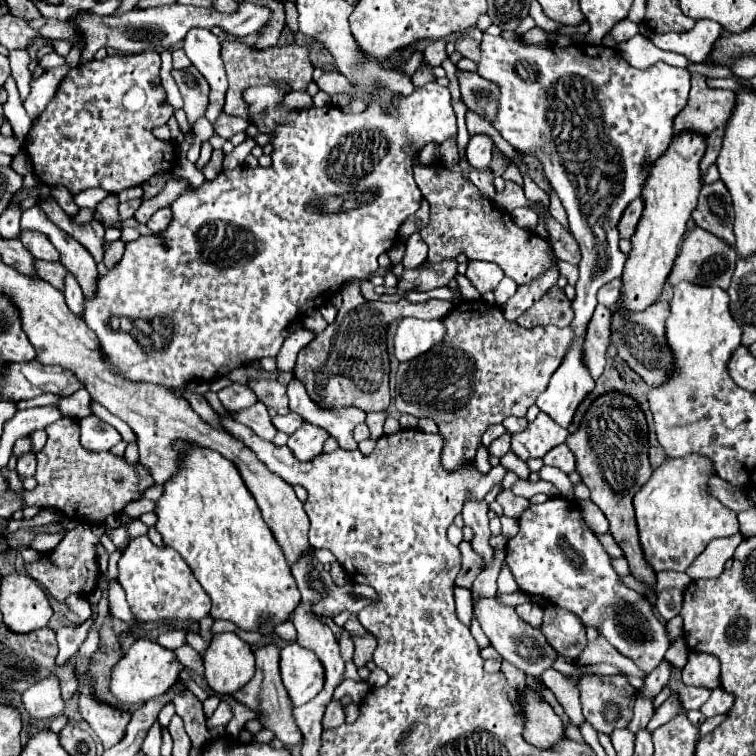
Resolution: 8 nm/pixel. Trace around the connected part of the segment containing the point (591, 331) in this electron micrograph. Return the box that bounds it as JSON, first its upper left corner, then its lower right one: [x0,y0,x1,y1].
[585,303,611,379]

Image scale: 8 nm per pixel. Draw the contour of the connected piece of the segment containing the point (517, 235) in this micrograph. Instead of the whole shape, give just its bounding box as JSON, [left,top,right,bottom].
[413,161,577,285]

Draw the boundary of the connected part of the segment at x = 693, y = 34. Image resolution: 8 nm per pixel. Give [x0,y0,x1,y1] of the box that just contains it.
[649,19,721,63]

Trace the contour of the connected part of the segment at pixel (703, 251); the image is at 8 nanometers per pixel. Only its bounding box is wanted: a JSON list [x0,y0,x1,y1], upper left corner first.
[669,227,737,289]

